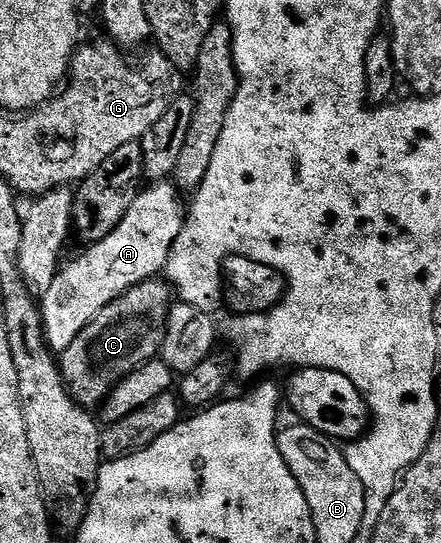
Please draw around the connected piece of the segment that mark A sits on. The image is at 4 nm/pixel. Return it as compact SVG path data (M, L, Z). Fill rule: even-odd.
M172 181L155 182L146 185L141 193L137 195L135 204L127 208L127 216L103 240L92 243L85 251L78 256L74 262L69 262L58 269L57 274L44 287L45 295L40 295L39 305L41 307L41 328L43 331L43 342L50 351L60 352L71 348L75 336L111 304L123 292L135 288L141 282L147 282L156 279L162 273L169 259L169 254L173 247L178 245L181 229L187 226L187 210L183 205L181 207L182 195L179 193L176 185Z

